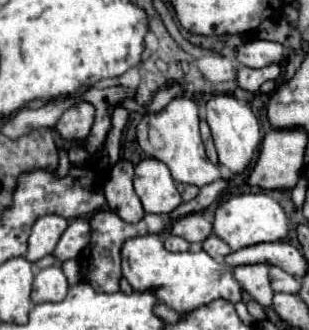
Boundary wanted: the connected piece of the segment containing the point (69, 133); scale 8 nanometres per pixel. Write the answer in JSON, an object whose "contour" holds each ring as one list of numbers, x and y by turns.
{"contour":[[83,102,83,104,75,104,71,108,67,108,67,112,63,112,63,116,57,122,57,132,65,138,65,140,85,140,91,124,95,120,95,108,91,108,91,104]]}

